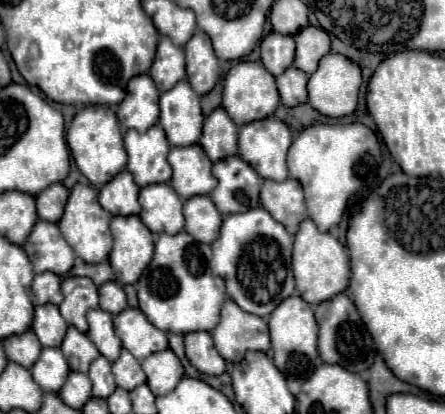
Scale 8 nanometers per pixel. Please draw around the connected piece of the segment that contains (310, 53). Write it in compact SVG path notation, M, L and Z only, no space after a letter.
M306 26L300 34L294 36L296 40L296 56L294 66L306 74L316 70L318 60L330 52L330 36L326 30L316 26Z

